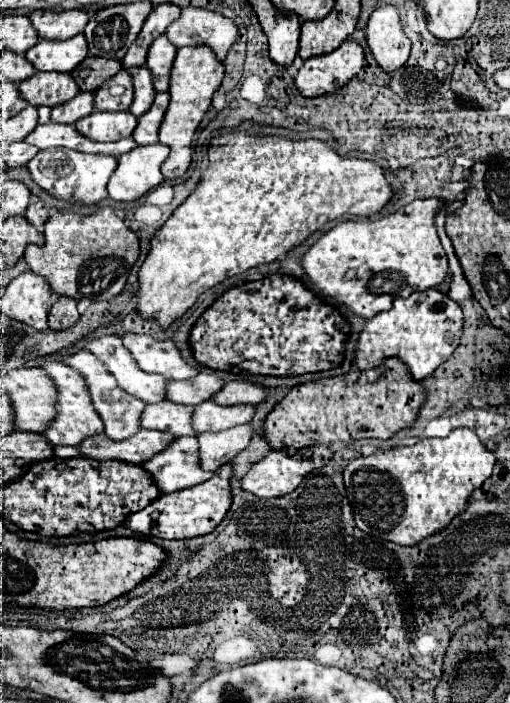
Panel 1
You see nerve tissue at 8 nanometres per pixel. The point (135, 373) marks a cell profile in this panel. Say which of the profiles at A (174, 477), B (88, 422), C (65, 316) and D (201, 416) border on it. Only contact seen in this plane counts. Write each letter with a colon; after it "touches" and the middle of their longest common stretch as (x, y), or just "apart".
A: apart
B: apart
C: apart
D: apart

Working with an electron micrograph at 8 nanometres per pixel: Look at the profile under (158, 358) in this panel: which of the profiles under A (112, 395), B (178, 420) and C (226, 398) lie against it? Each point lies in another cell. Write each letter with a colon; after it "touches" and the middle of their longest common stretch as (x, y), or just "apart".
A: apart
B: apart
C: apart

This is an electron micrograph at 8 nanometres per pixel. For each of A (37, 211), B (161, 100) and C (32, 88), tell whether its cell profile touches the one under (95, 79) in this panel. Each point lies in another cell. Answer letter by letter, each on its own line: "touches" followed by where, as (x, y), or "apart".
A: apart
B: apart
C: touches (74, 82)

